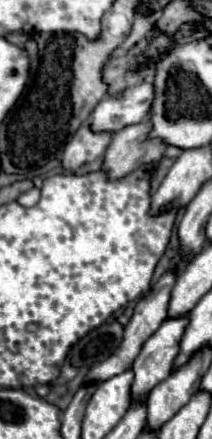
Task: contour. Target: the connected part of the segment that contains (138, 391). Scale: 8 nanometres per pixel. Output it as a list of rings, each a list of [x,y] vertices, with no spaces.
[[[188,318],[164,320],[162,326],[146,340],[142,352],[134,360],[134,382],[132,382],[132,402],[134,398],[148,396],[148,392],[170,376],[172,362],[178,354],[178,342],[188,324]]]

